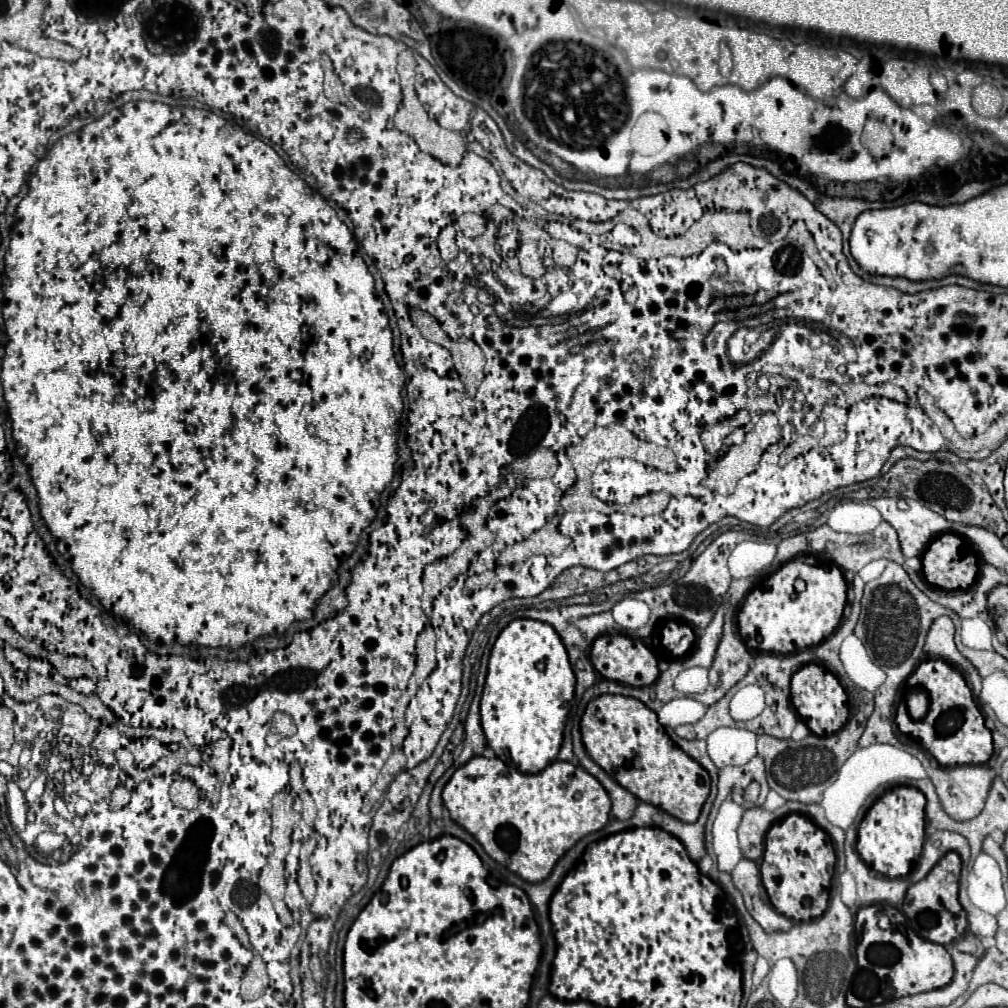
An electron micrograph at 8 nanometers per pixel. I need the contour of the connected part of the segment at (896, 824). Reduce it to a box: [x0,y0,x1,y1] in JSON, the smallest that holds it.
[858,786,926,878]

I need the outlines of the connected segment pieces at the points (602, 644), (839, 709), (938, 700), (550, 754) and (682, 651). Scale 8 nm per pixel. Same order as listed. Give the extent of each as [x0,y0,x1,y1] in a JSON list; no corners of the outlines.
[[590,634,660,686],[792,664,850,736],[896,660,992,766],[480,620,576,774],[662,621,696,657]]

